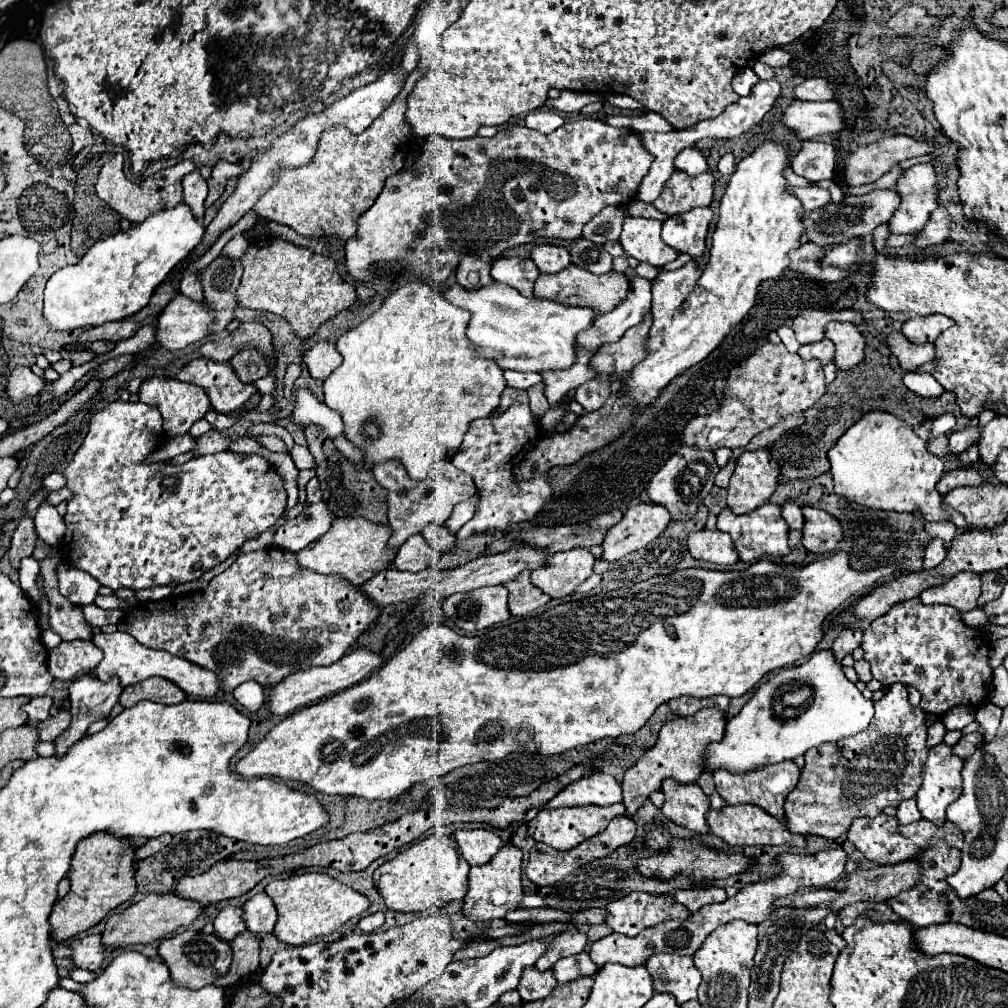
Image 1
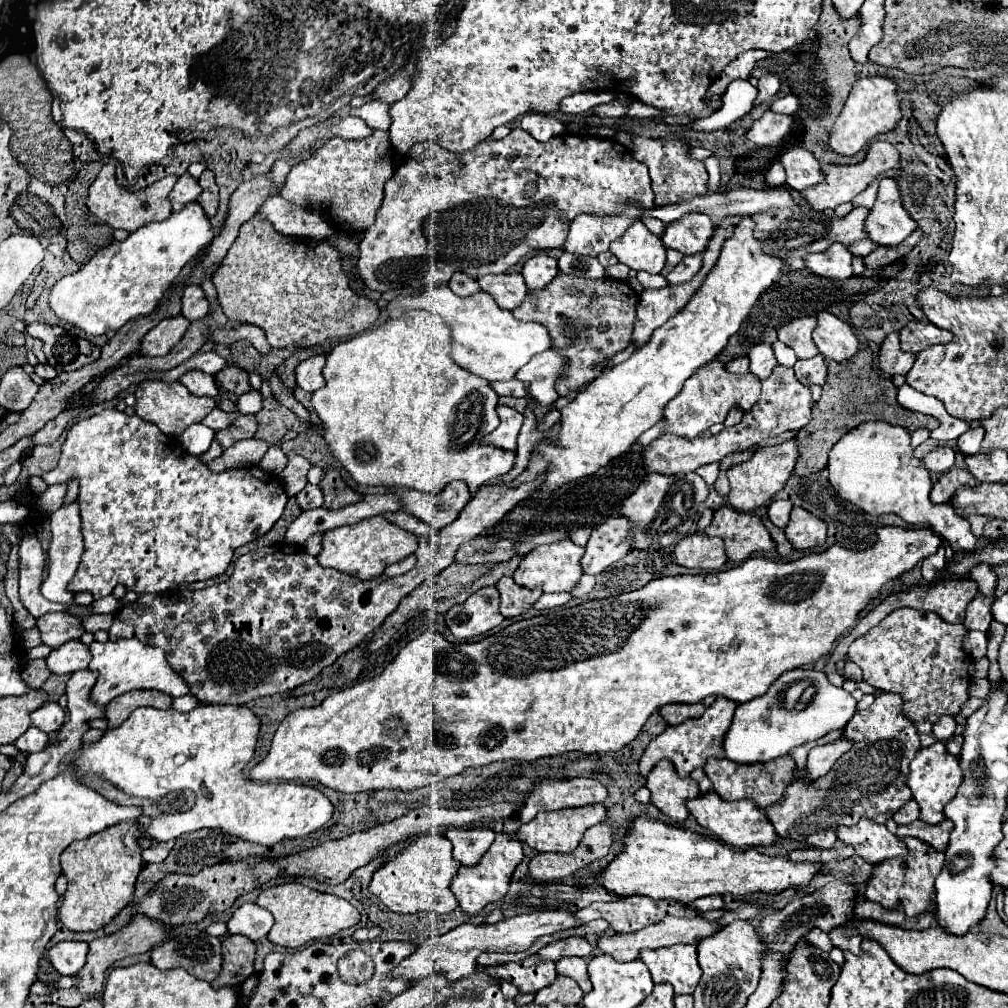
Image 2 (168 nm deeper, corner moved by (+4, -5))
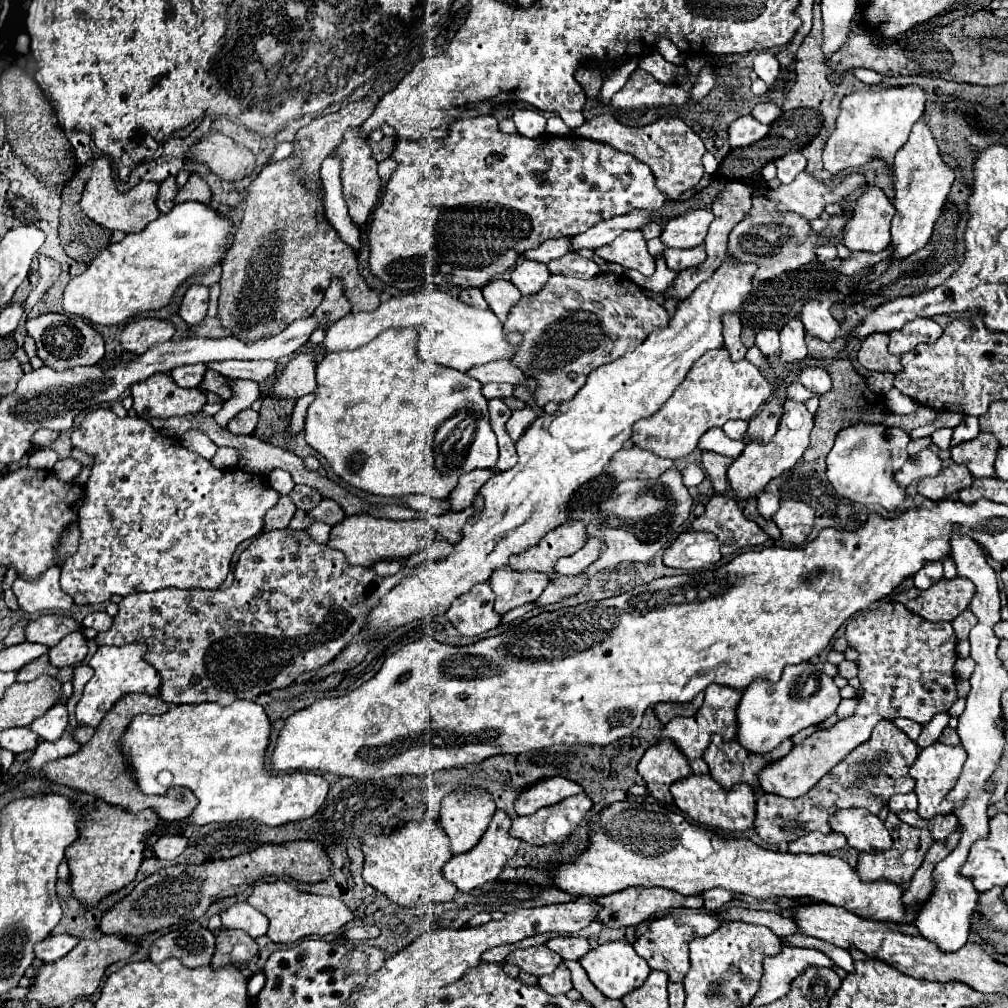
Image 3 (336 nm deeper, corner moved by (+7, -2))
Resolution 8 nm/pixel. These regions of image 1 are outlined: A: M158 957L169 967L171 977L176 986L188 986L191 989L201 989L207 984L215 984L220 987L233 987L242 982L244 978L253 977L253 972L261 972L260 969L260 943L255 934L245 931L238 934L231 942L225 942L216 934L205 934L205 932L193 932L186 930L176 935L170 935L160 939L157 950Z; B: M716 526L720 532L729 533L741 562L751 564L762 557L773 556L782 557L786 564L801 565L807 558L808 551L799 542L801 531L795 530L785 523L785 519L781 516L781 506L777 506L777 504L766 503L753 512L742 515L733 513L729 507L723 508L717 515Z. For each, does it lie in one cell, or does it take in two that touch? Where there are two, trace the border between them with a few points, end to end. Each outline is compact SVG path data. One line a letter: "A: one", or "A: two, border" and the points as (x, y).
A: two, border (230, 942), (230, 965), (226, 973), (215, 983)
B: two, border (790, 527), (787, 530), (789, 550), (782, 557)

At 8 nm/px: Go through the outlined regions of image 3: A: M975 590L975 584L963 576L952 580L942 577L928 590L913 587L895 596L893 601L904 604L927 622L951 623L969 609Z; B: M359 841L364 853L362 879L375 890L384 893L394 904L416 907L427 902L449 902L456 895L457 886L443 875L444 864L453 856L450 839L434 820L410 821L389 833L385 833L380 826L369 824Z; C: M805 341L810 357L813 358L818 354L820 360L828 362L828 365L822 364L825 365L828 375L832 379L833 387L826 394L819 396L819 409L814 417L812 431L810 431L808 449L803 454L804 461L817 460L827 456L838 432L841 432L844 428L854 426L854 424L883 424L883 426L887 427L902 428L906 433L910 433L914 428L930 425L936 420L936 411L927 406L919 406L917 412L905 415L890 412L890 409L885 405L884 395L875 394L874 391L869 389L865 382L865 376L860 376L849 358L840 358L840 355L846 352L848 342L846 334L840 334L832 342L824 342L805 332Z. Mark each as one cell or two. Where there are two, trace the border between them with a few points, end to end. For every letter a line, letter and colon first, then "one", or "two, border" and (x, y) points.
A: one
B: one
C: one

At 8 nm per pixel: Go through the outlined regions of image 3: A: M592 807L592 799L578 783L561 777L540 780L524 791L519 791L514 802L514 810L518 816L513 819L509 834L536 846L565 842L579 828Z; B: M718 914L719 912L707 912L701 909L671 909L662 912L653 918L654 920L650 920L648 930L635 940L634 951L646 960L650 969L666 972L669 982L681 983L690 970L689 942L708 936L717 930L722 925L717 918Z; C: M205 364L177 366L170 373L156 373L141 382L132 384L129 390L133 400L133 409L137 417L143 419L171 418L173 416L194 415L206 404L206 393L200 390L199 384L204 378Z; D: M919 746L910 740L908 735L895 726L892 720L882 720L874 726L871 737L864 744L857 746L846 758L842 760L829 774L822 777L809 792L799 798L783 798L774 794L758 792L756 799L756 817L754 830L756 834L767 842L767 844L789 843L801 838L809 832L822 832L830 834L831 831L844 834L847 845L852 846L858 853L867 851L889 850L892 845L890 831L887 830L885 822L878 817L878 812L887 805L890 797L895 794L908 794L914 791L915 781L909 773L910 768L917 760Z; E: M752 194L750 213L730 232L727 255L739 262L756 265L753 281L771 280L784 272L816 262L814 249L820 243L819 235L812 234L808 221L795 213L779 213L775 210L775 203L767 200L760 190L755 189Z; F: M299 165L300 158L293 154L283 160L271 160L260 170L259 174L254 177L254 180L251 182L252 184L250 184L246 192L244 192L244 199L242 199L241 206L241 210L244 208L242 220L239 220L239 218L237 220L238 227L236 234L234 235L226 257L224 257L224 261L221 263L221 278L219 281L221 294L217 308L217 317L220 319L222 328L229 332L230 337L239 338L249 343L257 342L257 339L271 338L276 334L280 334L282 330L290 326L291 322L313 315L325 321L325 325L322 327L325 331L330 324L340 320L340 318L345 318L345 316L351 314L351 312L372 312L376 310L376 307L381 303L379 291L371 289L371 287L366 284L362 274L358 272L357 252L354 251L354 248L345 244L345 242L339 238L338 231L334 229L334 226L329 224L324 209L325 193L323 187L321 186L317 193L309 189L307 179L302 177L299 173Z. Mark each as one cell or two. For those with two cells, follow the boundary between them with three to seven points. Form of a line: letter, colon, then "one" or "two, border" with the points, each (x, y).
A: two, border (582, 792), (565, 797), (551, 805), (538, 808), (531, 814), (518, 816)
B: one
C: two, border (169, 373), (168, 375), (181, 387), (198, 387)
D: two, border (877, 815), (860, 806), (839, 809), (828, 820), (831, 830)
E: one
F: two, border (351, 311), (343, 282), (336, 276), (325, 289), (313, 314)

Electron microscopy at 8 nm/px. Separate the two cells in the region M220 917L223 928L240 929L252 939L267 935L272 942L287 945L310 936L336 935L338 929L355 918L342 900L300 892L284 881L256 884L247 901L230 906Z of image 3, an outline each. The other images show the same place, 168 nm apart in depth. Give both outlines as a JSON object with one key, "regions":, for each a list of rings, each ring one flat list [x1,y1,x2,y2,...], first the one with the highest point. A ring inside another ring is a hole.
{"regions":[[[284,881,256,884,247,902,266,916,269,921,267,936,272,942,279,944,296,943,310,936,336,935,338,929,355,918,354,913,342,900,332,896,300,892]],[[237,902,220,914,223,928,240,929,252,939,267,935,269,921,256,908,245,902]]]}

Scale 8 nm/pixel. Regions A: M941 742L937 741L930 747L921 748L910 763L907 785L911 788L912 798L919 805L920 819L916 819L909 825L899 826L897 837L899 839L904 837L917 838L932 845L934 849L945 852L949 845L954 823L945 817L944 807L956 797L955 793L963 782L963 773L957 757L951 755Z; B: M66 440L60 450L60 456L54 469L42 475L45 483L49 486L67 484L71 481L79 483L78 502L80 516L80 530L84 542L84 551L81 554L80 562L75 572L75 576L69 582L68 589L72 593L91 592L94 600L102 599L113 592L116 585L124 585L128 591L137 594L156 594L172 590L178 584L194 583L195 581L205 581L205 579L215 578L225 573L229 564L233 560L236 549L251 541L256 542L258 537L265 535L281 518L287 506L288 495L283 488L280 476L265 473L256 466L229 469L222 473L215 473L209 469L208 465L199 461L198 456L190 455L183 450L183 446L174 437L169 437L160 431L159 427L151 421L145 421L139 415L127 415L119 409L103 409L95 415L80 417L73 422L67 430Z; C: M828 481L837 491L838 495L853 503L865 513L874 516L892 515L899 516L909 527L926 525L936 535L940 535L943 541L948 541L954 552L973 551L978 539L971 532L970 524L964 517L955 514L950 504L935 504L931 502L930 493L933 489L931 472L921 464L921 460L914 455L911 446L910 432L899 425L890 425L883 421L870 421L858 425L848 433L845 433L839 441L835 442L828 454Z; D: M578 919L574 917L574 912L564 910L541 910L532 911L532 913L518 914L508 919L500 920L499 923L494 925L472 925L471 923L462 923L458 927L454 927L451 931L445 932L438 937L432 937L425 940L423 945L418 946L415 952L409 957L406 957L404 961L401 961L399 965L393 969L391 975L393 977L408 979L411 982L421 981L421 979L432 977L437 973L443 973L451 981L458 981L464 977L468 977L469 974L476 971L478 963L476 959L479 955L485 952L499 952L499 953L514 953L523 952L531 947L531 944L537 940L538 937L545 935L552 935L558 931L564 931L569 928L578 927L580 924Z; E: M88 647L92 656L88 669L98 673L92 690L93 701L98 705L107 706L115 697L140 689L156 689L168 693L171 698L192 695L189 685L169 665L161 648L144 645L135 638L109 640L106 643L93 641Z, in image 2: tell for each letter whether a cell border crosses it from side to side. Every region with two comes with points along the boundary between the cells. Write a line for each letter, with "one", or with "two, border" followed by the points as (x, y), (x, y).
A: two, border (945, 817), (934, 824), (919, 820)
B: one
C: one
D: one
E: one

